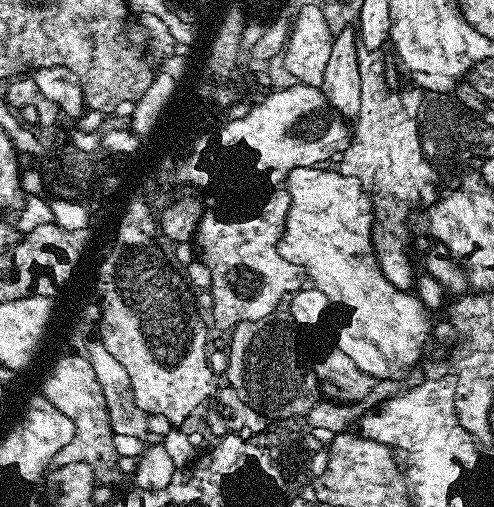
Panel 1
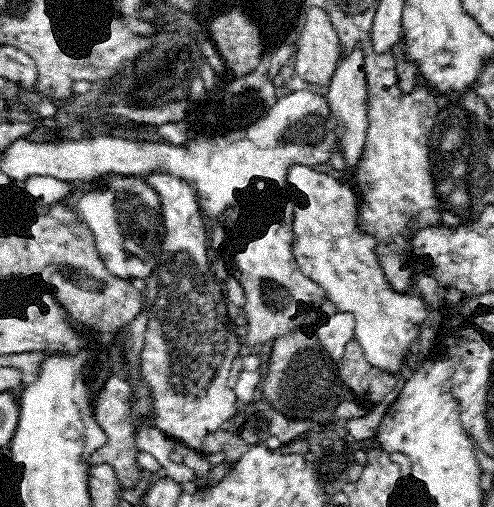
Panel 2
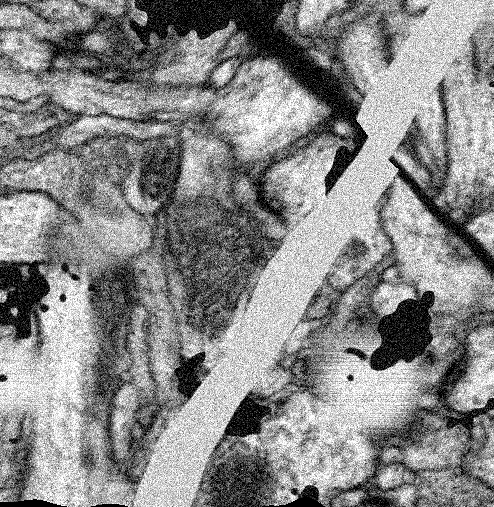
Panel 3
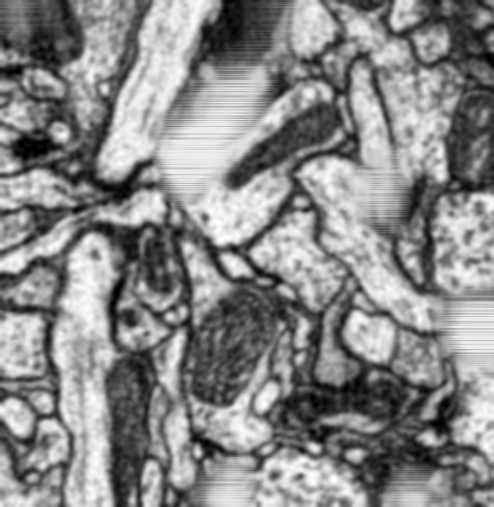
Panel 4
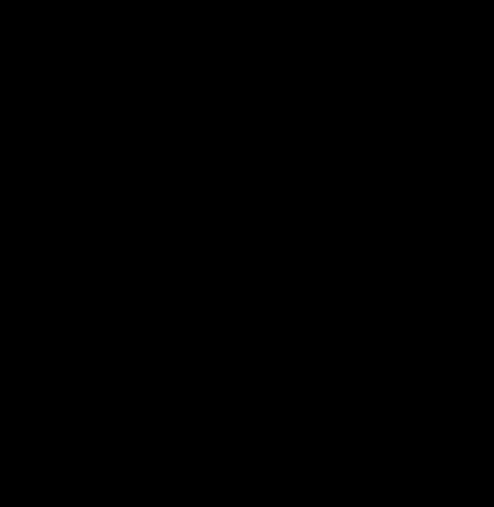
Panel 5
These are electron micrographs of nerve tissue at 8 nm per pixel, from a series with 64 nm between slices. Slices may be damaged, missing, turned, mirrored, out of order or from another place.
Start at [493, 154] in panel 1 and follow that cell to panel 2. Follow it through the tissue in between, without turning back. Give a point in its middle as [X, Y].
[469, 171]

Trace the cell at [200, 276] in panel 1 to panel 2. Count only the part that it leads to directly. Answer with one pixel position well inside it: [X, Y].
[237, 295]

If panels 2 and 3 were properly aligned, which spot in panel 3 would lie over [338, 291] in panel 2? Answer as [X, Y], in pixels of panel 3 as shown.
[412, 254]

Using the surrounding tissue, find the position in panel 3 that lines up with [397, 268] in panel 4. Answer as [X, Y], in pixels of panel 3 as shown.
[441, 245]

